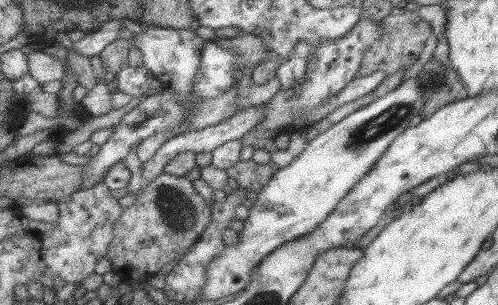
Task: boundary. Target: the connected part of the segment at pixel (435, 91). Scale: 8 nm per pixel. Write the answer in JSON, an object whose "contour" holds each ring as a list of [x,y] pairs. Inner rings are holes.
{"contour":[[[430,58],[415,76],[424,91],[424,102],[419,116],[428,118],[436,109],[453,103],[467,96],[466,87],[461,82],[456,70],[442,66]]]}

